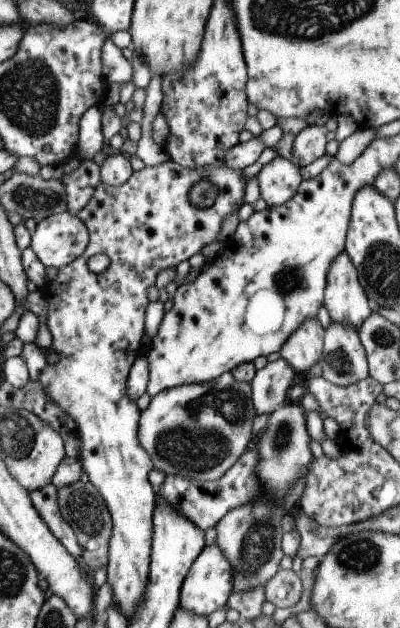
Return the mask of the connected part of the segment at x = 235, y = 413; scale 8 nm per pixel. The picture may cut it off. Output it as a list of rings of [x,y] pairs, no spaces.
[[[229,372],[222,373],[216,380],[200,384],[184,384],[156,393],[151,402],[140,412],[138,421],[138,441],[148,453],[153,469],[165,475],[180,475],[188,480],[214,482],[232,467],[236,459],[250,447],[254,440],[252,419],[254,405],[248,383],[238,382]]]

